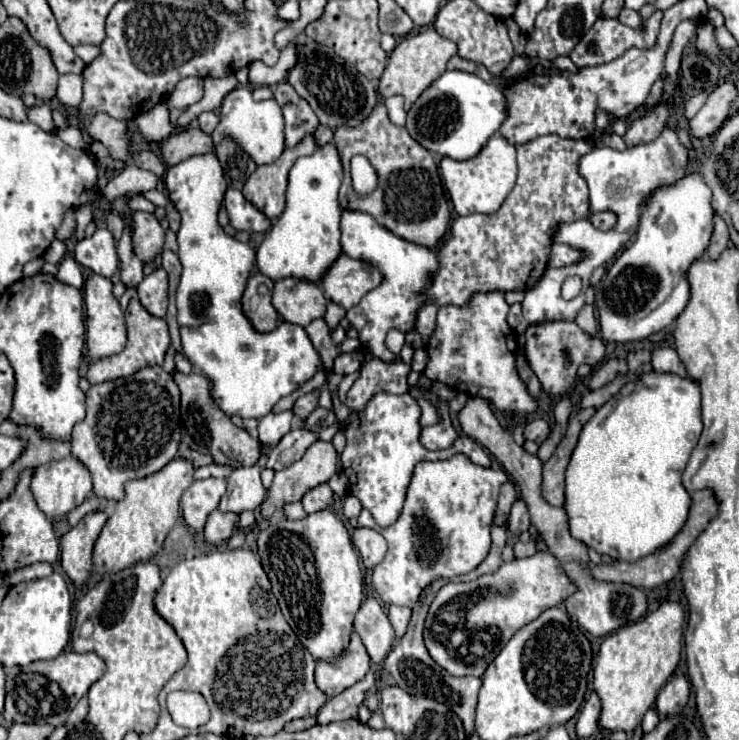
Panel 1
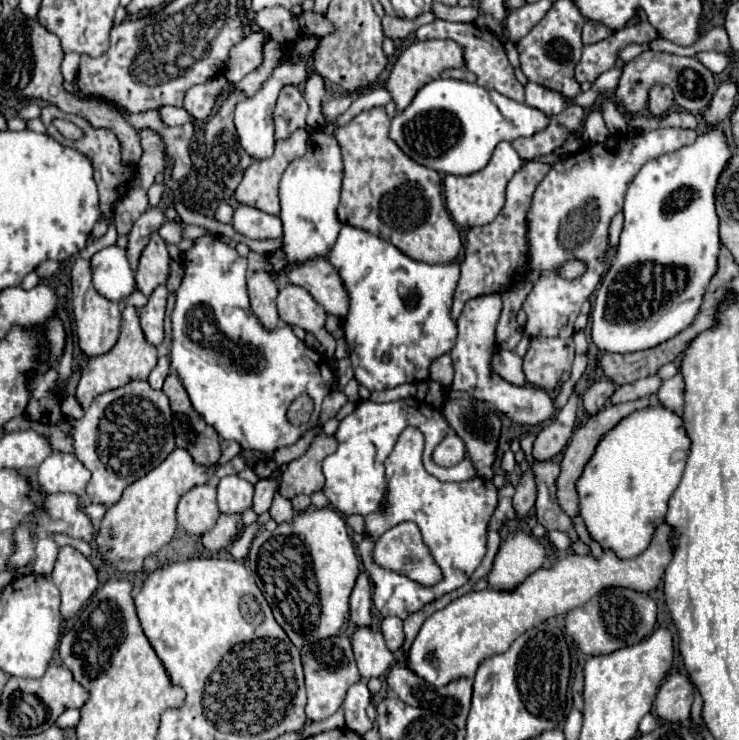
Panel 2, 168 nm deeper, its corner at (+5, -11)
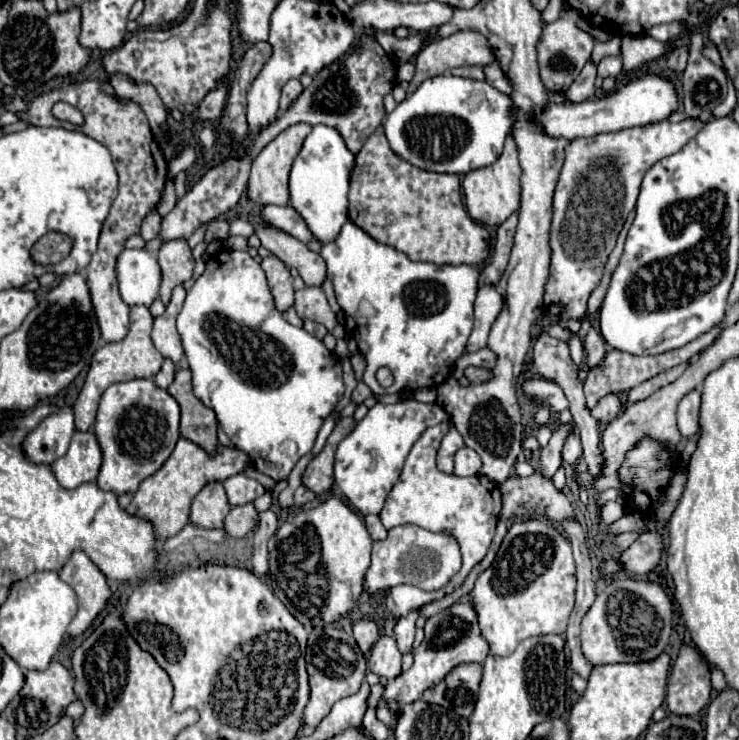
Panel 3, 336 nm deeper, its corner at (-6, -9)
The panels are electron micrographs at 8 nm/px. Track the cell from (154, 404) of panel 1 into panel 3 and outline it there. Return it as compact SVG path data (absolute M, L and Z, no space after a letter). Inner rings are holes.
M149 378L119 382L109 386L101 396L93 432L103 452L97 486L117 496L135 494L139 484L163 466L181 438L179 404L167 390L155 386Z

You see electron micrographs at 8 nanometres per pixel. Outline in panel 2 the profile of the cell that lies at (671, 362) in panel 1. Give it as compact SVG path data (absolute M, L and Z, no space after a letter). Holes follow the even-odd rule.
M676 374L674 378L664 380L664 384L660 386L656 398L664 408L680 414L682 406L684 406L684 380L682 380L682 376Z

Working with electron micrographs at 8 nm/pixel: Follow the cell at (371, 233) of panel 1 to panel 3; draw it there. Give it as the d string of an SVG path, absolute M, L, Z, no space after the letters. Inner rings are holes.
M347 222L341 228L339 236L323 246L321 254L327 262L327 278L333 282L337 300L345 312L347 330L353 334L359 352L367 360L363 382L375 394L395 394L401 390L417 390L423 386L441 386L449 378L453 364L463 356L465 344L473 330L473 300L477 294L479 270L469 264L437 266L427 262L413 262L403 252L373 240L363 228L355 226L353 222ZM381 366L387 366L393 374L395 382L389 388L383 388L375 378Z

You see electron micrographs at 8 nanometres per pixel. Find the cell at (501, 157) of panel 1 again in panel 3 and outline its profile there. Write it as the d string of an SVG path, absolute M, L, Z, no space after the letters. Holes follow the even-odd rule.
M507 136L503 154L491 166L473 170L473 172L465 174L463 180L461 180L465 206L467 206L469 216L483 226L499 226L503 220L507 220L515 210L519 210L521 174L523 174L523 170L521 170L521 164L519 164L517 144L515 144L513 136Z

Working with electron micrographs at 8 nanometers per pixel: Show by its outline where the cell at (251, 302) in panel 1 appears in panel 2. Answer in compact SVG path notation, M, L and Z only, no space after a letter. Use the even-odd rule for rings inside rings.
M264 270L254 272L248 278L248 292L250 292L252 312L260 318L260 322L266 328L276 328L278 326L278 312L276 312L278 286L274 278Z

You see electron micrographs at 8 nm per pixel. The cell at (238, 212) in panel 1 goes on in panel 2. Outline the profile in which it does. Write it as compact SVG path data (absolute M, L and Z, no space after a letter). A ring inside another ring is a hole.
M238 206L234 212L232 226L236 232L256 240L282 238L282 220L278 216L266 214L252 206Z

